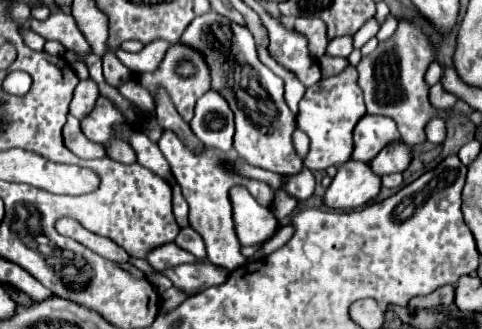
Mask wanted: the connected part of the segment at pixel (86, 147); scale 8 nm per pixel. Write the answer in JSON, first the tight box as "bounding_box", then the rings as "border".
{"bounding_box":[64,114,104,159],"border":[[[68,114],[68,122],[64,124],[64,144],[70,152],[74,152],[78,158],[95,159],[104,156],[104,150],[100,144],[90,142],[88,138],[84,138],[82,130],[80,130],[80,122]]]}

